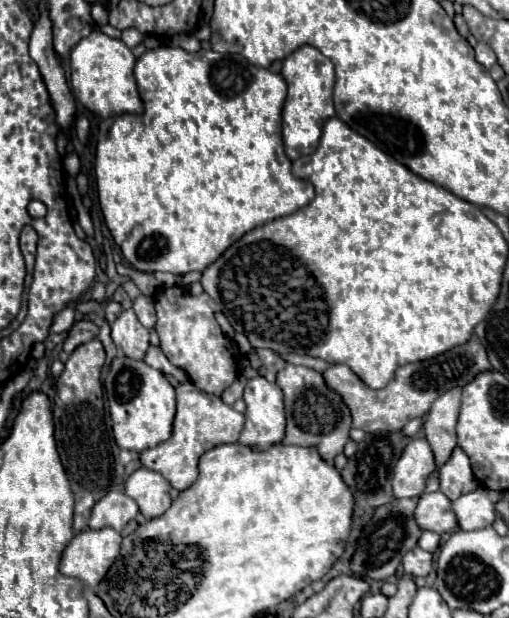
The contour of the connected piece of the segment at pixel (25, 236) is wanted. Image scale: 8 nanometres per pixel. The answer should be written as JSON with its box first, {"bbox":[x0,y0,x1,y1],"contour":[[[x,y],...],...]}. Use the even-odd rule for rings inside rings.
{"bbox":[20,227,38,271],"contour":[[[24,227],[24,229],[22,229],[22,235],[20,235],[20,249],[22,249],[22,253],[24,253],[26,269],[28,269],[28,271],[32,271],[32,269],[34,269],[36,241],[38,241],[38,235],[36,235],[34,227]]]}

